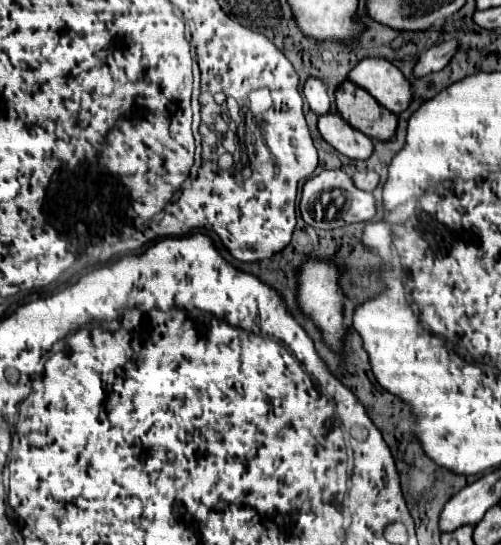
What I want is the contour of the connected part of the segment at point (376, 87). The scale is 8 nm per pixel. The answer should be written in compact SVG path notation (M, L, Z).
M365 57L351 71L349 81L367 89L371 97L391 113L401 113L411 103L411 87L403 73L387 59Z

